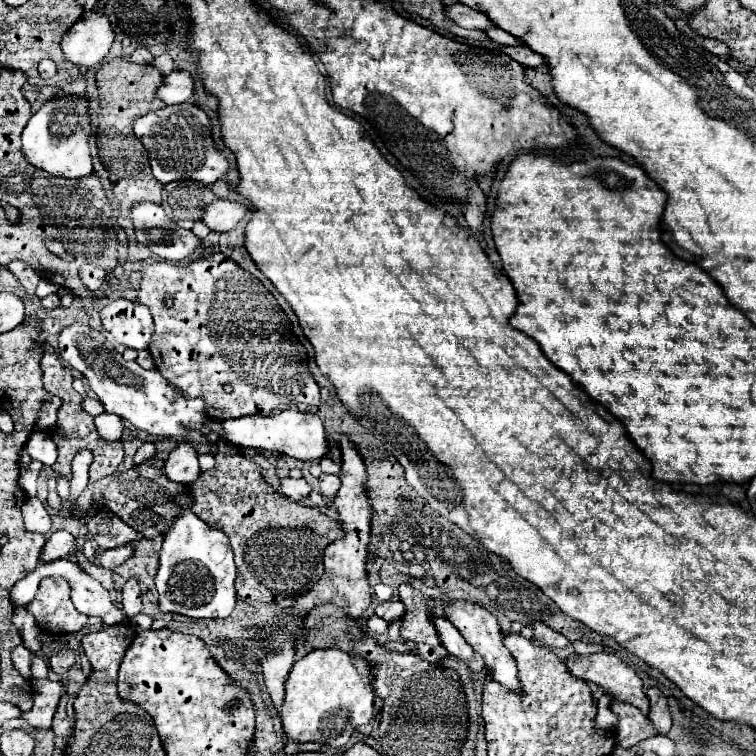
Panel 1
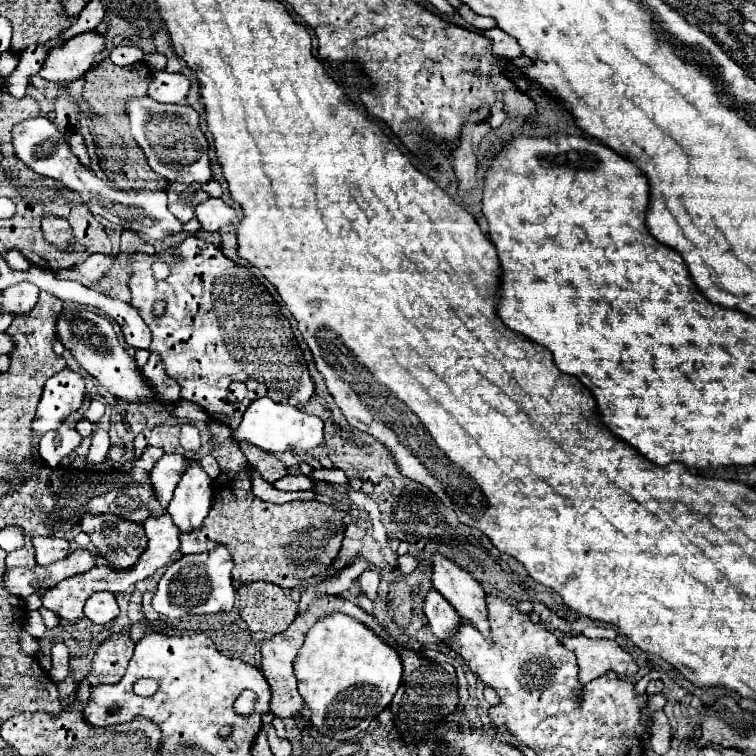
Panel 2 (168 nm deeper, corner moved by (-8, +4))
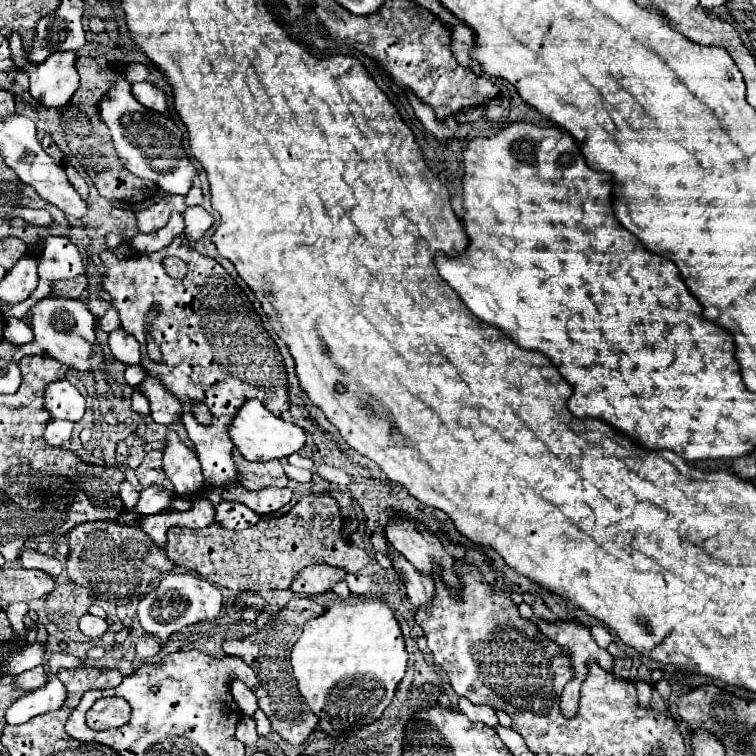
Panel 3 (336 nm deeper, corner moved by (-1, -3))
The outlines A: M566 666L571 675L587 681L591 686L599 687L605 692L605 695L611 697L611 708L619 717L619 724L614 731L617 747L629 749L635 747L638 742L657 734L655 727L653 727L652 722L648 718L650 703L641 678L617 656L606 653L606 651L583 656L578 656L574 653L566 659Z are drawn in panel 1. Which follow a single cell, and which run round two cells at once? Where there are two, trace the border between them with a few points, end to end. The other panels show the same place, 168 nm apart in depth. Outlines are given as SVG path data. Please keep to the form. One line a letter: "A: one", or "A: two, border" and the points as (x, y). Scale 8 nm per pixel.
A: two, border (612, 702), (627, 701), (647, 716)

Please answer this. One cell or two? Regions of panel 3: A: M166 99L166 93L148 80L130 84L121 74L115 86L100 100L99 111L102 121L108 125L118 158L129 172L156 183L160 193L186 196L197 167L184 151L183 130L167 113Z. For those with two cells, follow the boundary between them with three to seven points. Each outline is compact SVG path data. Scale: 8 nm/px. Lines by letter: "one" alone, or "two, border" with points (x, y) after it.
A: two, border (131, 84), (130, 92), (140, 102), (153, 110), (166, 113)

